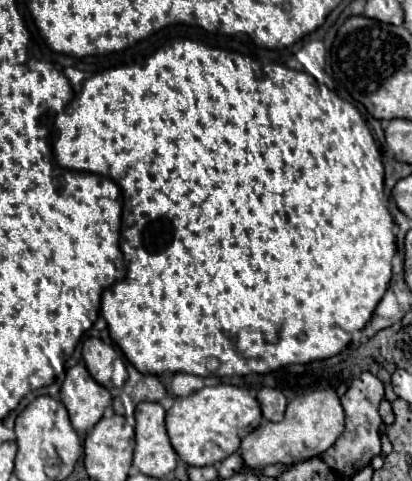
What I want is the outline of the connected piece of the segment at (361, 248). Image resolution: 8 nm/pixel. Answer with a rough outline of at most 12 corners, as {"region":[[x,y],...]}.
{"region":[[174,40],[84,80],[101,316],[142,374],[332,358],[396,254],[306,72]]}

